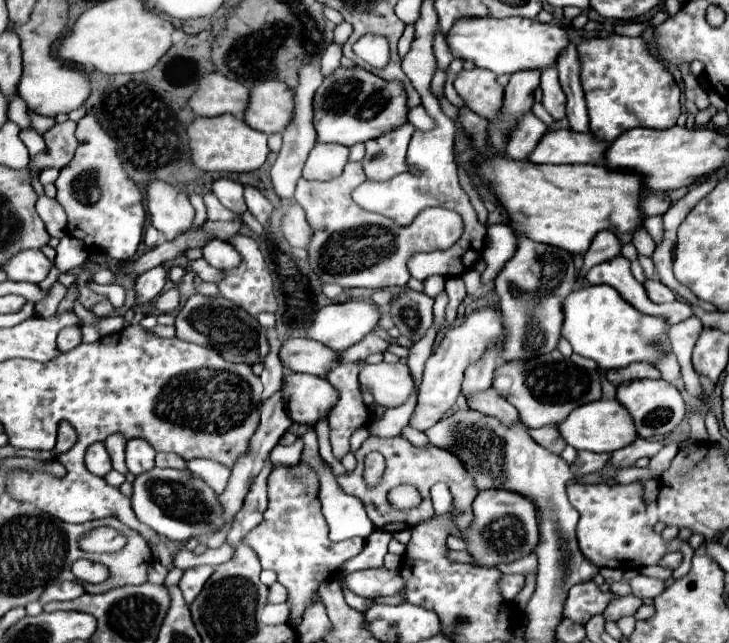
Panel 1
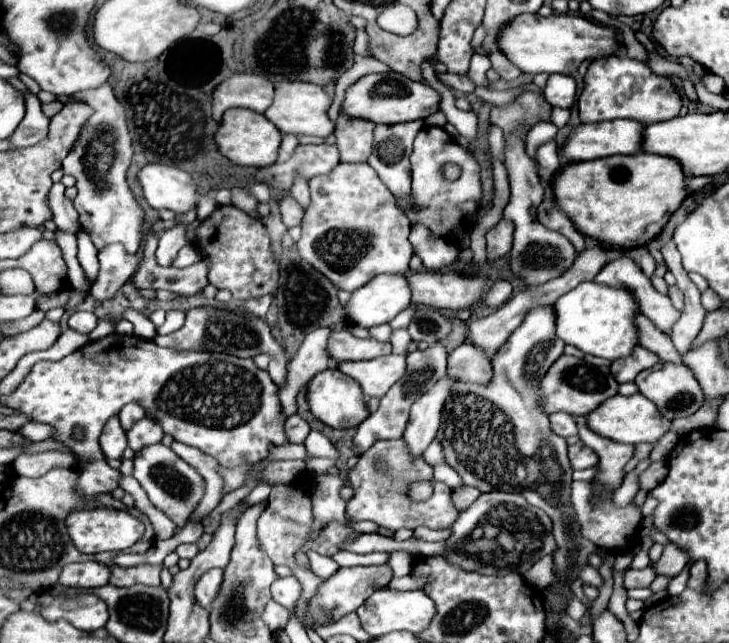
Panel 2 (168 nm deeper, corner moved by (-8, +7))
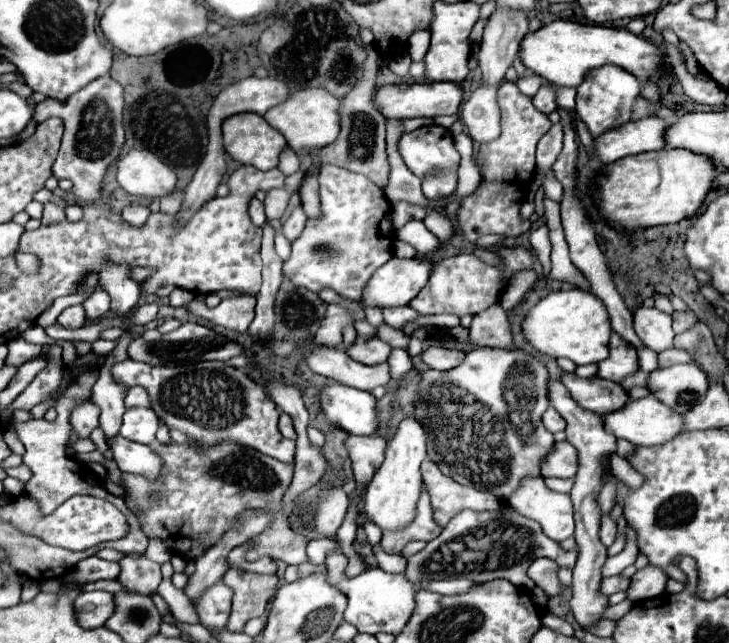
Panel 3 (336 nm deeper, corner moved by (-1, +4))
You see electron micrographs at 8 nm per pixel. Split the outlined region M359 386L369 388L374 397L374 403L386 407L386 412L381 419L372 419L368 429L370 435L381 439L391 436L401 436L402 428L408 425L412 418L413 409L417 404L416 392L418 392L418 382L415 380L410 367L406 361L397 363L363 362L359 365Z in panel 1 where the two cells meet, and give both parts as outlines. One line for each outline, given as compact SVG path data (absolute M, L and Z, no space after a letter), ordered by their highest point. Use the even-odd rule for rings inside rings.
M406 361L397 363L363 362L359 365L359 386L369 388L374 403L386 409L404 405L410 396L418 392L415 380Z
M410 396L404 405L386 409L384 416L381 419L372 419L368 429L370 435L381 439L391 436L401 436L402 428L408 425L412 418L413 409L417 404L417 396Z

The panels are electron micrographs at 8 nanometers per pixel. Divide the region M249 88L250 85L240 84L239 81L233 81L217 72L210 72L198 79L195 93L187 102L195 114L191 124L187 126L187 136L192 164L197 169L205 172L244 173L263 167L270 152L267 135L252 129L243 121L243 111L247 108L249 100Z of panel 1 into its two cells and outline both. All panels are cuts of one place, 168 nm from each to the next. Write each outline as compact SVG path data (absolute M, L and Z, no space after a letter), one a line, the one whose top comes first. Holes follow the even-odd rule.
M210 72L198 79L195 93L187 104L195 116L216 117L229 113L243 118L249 100L248 84L240 84L221 73Z
M225 113L216 117L195 116L187 126L192 164L205 172L244 173L263 167L269 155L267 135L252 129L243 118Z

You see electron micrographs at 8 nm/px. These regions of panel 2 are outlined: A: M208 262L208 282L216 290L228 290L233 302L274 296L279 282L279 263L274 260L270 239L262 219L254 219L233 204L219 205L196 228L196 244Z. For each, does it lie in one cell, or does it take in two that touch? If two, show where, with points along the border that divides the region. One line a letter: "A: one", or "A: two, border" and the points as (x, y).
A: one

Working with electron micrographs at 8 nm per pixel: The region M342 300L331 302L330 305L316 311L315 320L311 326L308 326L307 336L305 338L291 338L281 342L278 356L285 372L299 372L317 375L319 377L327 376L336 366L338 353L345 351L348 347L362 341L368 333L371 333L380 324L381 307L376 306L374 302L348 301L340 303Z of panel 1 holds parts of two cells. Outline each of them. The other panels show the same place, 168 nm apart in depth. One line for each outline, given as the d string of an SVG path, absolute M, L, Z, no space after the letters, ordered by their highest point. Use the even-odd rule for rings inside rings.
M342 300L331 302L330 305L316 311L315 320L312 321L311 326L308 326L307 338L320 342L324 346L328 346L329 349L335 350L339 353L348 349L354 344L362 341L363 337L366 337L368 333L371 333L380 324L381 307L376 306L374 302L366 300L364 301L348 301L348 303L340 303Z
M307 337L281 342L278 356L286 373L309 373L319 377L327 376L338 360L335 350Z

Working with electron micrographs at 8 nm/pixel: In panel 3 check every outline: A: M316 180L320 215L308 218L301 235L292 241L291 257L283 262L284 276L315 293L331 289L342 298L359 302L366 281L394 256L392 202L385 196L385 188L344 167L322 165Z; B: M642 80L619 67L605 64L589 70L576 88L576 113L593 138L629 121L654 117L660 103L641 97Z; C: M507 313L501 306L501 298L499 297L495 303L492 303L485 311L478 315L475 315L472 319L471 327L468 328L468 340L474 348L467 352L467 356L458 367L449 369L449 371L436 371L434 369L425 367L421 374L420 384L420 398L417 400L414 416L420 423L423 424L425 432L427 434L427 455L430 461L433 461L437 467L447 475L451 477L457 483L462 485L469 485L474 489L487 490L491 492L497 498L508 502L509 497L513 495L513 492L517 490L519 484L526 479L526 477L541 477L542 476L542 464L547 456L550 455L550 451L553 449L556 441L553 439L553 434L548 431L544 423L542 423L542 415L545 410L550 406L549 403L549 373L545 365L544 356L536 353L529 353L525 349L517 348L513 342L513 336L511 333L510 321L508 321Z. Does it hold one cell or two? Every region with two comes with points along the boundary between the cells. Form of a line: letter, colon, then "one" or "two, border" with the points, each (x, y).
A: one
B: one
C: two, border (474, 347), (478, 345), (516, 347)

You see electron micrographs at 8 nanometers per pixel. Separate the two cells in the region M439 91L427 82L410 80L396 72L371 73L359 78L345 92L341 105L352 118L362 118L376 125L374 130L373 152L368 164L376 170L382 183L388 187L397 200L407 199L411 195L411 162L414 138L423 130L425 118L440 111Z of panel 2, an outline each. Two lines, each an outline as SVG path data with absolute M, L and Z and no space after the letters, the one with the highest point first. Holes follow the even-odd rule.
M393 71L371 73L359 78L353 86L349 86L345 92L341 111L344 111L349 117L362 118L373 124L391 125L411 122L411 120L425 120L430 114L440 111L440 101L439 91L432 88L427 82L413 81Z
M411 120L391 125L376 125L374 130L373 152L368 164L376 170L382 183L388 187L397 200L407 199L411 195L411 162L414 138L423 130L425 120Z

